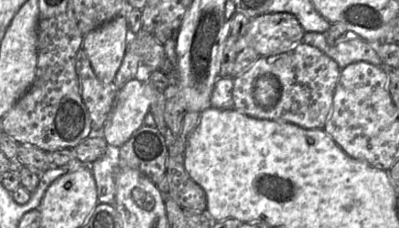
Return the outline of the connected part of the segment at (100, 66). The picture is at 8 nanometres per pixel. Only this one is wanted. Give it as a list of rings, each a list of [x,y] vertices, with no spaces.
[[[117,16],[84,35],[84,49],[97,78],[112,83],[127,47],[127,19]]]

